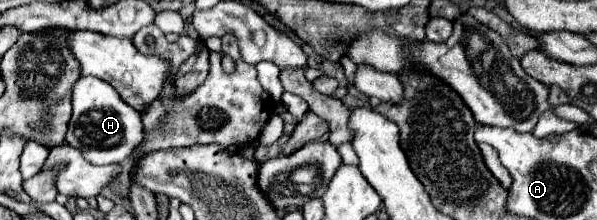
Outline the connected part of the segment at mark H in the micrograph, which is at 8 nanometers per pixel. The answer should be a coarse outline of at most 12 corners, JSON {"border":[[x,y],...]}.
{"border":[[103,79],[73,87],[67,145],[119,163],[143,137],[139,113]]}

